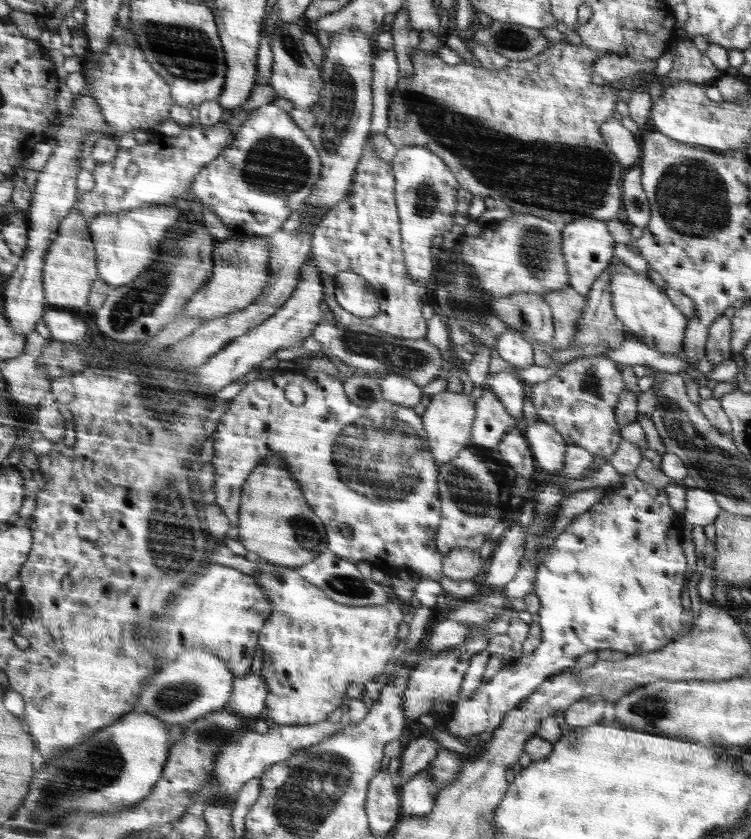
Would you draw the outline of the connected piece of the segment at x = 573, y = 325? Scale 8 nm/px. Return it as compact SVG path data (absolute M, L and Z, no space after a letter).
M572 286L568 289L562 289L561 291L554 291L553 293L544 293L543 300L550 306L553 315L553 325L554 325L554 336L549 342L557 350L567 348L570 341L574 338L577 333L577 322L582 316L582 310L588 302L588 296L585 294L582 296L578 294Z

